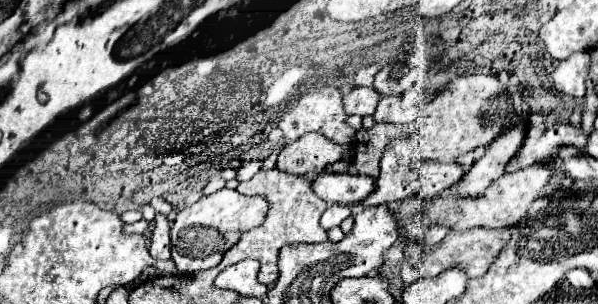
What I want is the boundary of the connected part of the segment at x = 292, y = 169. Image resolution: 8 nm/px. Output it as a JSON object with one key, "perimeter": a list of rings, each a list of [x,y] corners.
{"perimeter":[[[304,134],[286,144],[278,154],[278,168],[290,174],[318,174],[328,164],[342,160],[350,144],[336,144],[322,134]]]}

